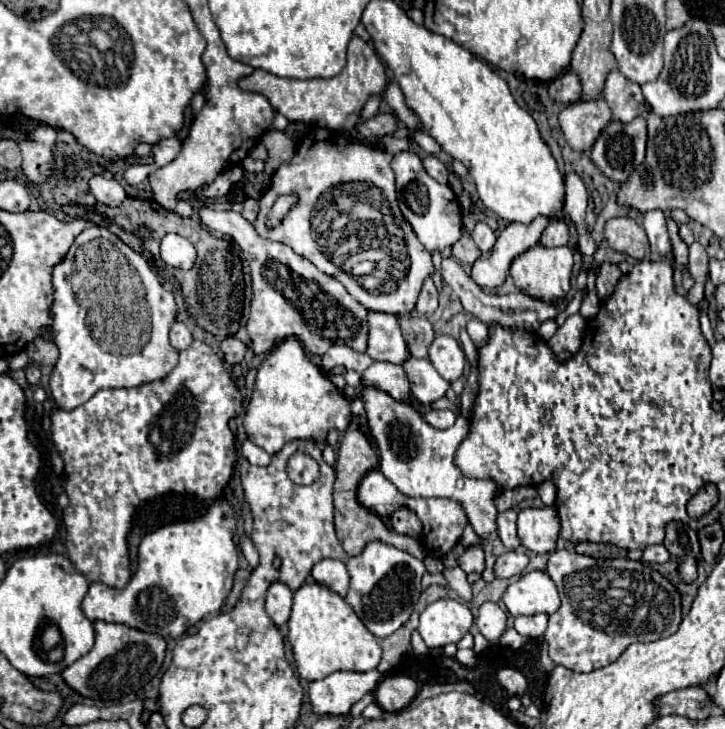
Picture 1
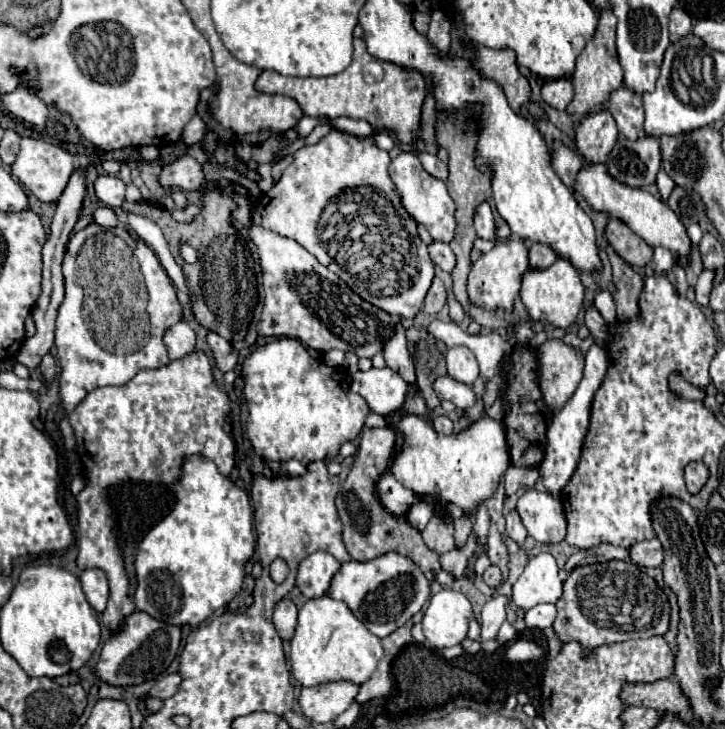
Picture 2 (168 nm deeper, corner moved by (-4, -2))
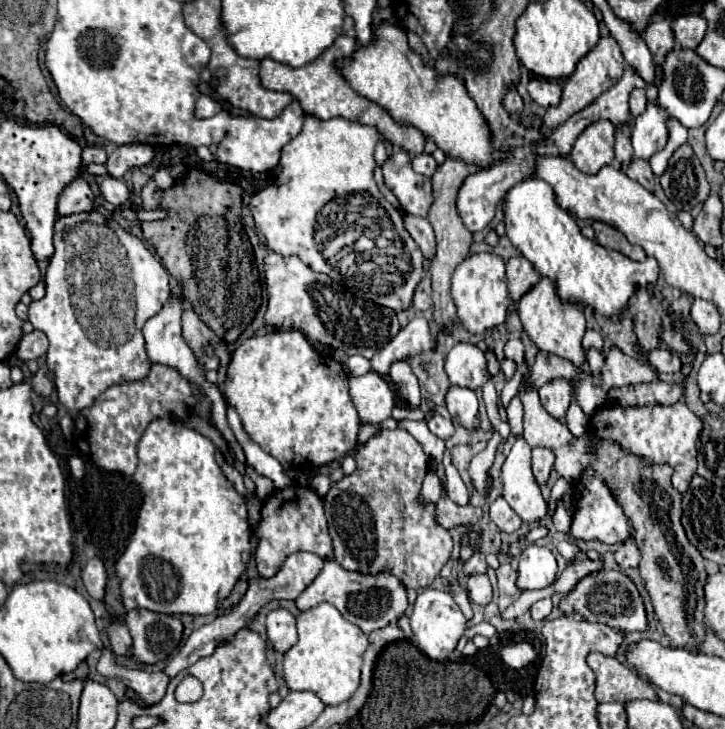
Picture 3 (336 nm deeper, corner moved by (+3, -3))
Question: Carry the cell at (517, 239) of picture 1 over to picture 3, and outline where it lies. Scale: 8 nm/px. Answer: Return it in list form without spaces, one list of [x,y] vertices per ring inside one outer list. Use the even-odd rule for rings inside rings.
[[[474,254],[468,256],[452,276],[452,298],[458,310],[462,326],[470,334],[482,334],[490,328],[504,324],[508,314],[508,290],[506,290],[506,264],[498,254]]]

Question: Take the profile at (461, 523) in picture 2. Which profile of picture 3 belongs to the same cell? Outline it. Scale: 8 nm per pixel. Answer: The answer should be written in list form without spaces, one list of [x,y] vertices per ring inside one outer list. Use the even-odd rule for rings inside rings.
[[[380,430],[364,446],[356,450],[356,470],[344,476],[330,488],[324,498],[324,510],[328,518],[328,530],[334,546],[334,560],[350,572],[380,574],[388,572],[396,576],[404,588],[428,588],[442,566],[448,562],[453,550],[453,540],[444,526],[436,522],[436,506],[420,504],[420,486],[428,472],[428,456],[416,438],[406,430]]]

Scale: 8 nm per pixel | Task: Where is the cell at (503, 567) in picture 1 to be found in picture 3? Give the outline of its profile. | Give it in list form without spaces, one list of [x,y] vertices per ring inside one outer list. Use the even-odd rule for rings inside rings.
[[[486,574],[470,576],[466,588],[468,588],[468,596],[474,604],[486,606],[492,600],[492,586],[490,586],[490,580]]]

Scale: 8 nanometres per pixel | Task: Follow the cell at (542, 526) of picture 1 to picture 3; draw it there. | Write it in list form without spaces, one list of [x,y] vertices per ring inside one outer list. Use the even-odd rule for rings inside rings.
[[[522,436],[516,438],[510,454],[506,456],[500,478],[506,502],[524,522],[542,520],[548,514],[546,500],[542,498],[540,486],[530,470],[530,446]]]

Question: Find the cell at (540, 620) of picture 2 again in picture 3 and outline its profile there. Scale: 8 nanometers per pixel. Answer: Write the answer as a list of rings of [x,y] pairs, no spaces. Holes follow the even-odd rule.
[[[542,598],[530,608],[530,614],[534,620],[544,620],[550,612],[552,612],[552,600],[550,598]]]

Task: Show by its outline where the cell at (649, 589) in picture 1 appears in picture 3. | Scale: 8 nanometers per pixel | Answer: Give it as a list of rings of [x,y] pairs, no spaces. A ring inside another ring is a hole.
[[[600,570],[596,574],[586,576],[582,582],[576,584],[576,588],[568,596],[562,598],[560,610],[564,614],[580,612],[586,620],[602,622],[602,624],[608,624],[610,628],[616,628],[616,630],[634,632],[634,630],[648,628],[642,598],[640,598],[634,582],[626,574],[622,574],[620,570]]]

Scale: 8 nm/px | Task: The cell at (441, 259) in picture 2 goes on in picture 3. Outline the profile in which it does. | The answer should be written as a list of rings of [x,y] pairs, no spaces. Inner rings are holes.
[[[402,212],[402,220],[404,220],[404,226],[406,230],[410,232],[410,236],[414,238],[414,242],[420,246],[422,254],[426,258],[432,258],[434,256],[434,230],[430,226],[430,222],[426,218],[416,218],[412,214],[406,214]]]

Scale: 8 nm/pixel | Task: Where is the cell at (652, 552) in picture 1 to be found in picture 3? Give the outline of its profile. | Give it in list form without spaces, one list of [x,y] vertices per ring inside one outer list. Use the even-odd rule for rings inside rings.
[[[630,540],[628,544],[622,544],[616,554],[614,554],[614,560],[618,562],[620,568],[632,568],[632,566],[638,566],[638,560],[640,560],[640,552],[634,544],[634,540]]]

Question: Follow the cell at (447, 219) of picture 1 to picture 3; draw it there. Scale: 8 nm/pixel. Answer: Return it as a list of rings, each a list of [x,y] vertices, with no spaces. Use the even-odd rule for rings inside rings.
[[[396,148],[382,166],[384,182],[398,198],[400,206],[414,216],[426,218],[434,202],[430,178],[412,170],[412,158],[408,152]]]

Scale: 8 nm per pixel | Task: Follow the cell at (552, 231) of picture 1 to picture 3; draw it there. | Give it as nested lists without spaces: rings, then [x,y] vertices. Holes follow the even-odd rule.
[[[514,256],[506,264],[506,286],[508,286],[508,312],[516,312],[518,300],[540,280],[538,272],[524,256]]]

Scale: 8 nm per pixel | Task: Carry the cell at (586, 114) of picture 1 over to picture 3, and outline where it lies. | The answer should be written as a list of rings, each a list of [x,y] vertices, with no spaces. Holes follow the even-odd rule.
[[[608,120],[590,124],[574,142],[570,160],[584,174],[596,174],[602,166],[614,160],[614,138],[616,126]]]

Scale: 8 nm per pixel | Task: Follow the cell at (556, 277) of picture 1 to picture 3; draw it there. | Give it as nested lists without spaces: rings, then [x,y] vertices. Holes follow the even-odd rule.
[[[542,278],[528,294],[522,296],[522,300],[518,302],[518,316],[522,320],[524,332],[536,344],[538,350],[566,358],[578,368],[586,362],[586,350],[582,348],[582,336],[586,330],[584,312],[576,304],[560,302],[552,280]]]

